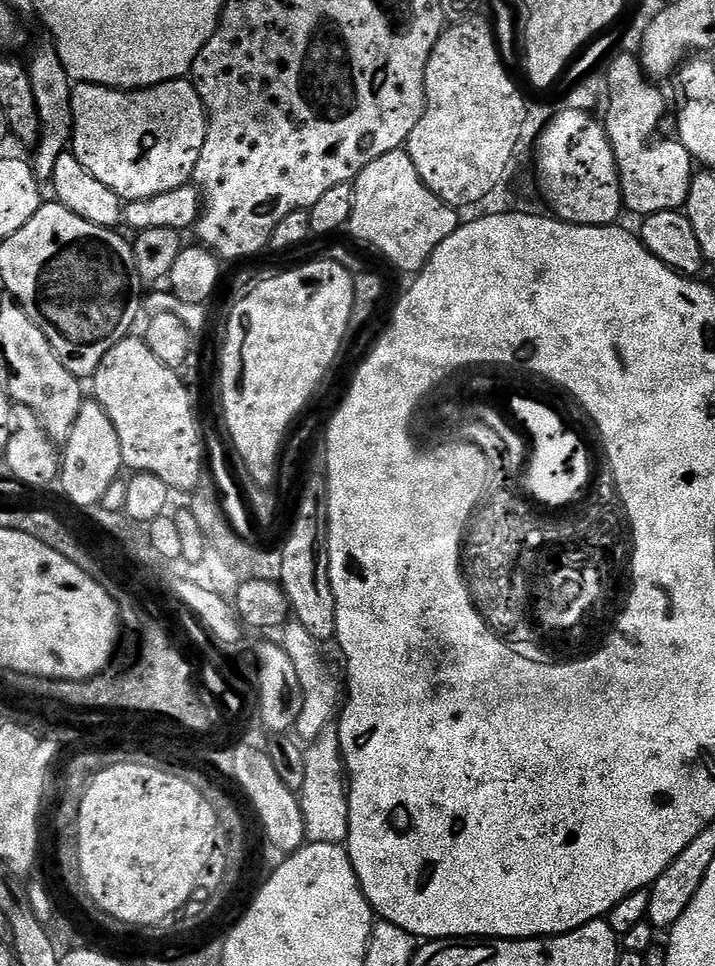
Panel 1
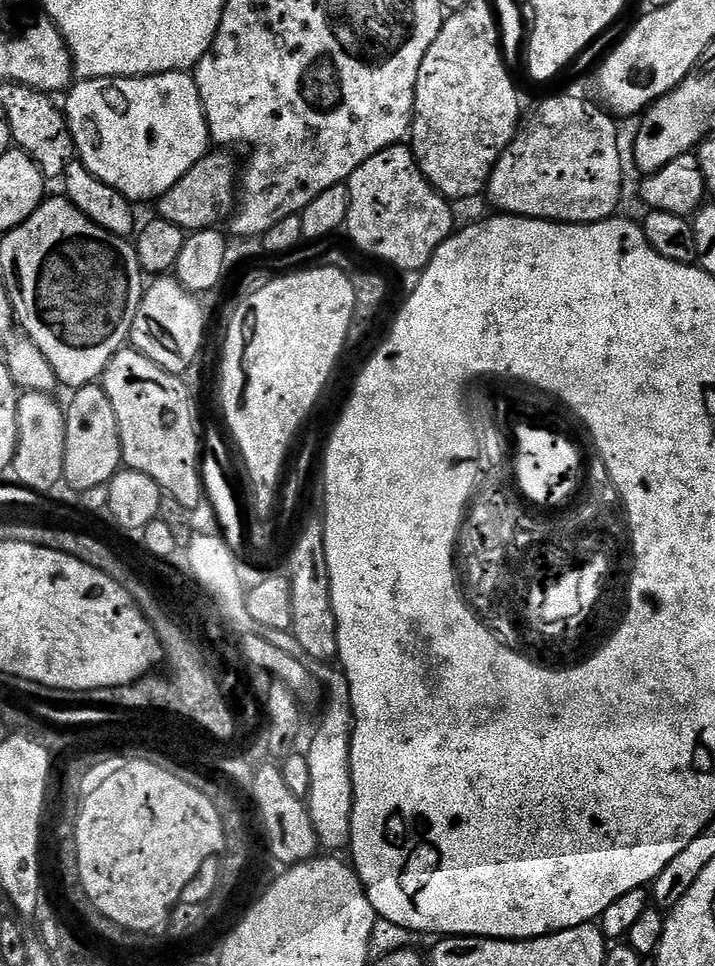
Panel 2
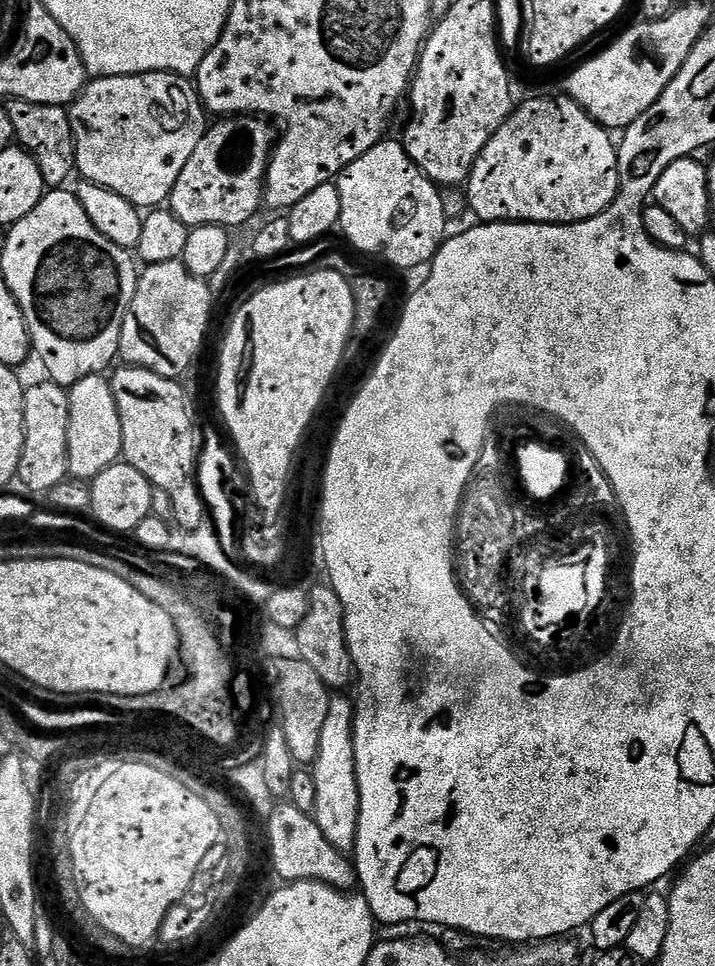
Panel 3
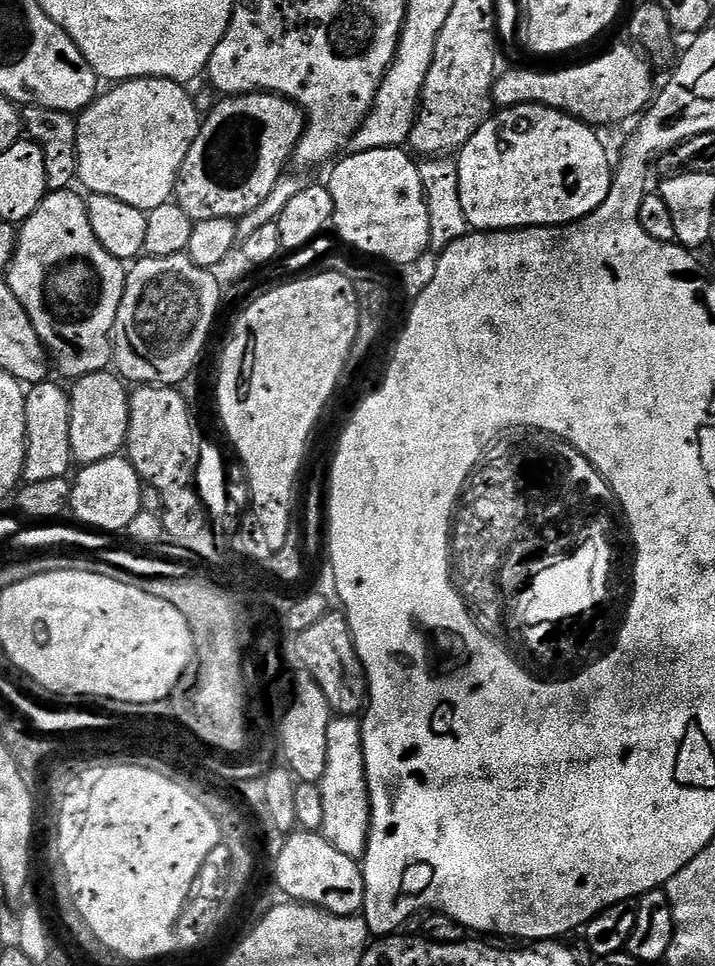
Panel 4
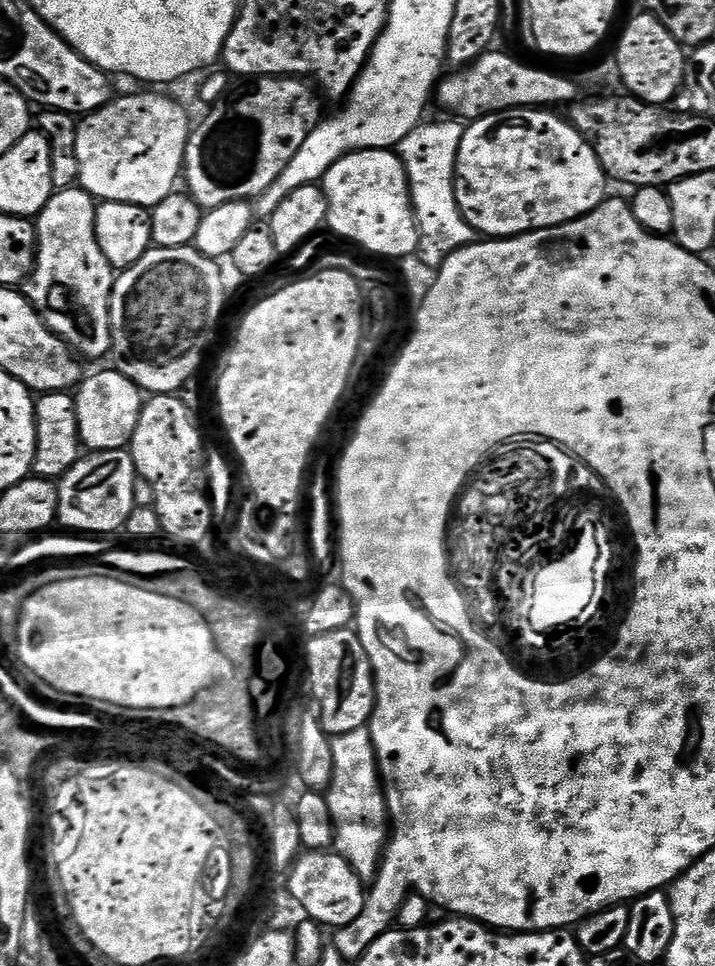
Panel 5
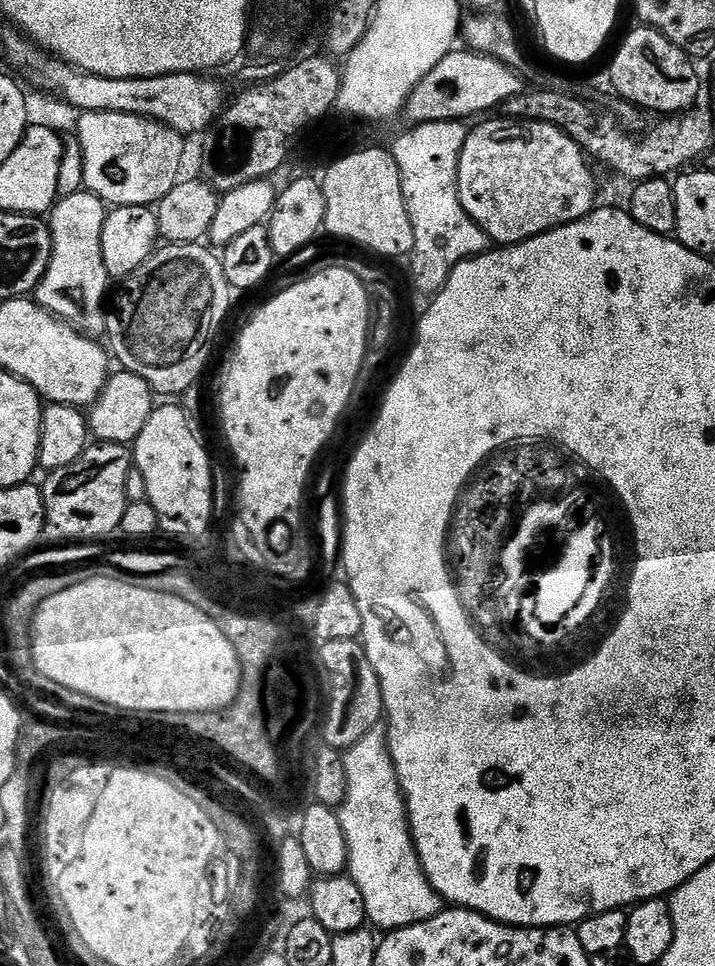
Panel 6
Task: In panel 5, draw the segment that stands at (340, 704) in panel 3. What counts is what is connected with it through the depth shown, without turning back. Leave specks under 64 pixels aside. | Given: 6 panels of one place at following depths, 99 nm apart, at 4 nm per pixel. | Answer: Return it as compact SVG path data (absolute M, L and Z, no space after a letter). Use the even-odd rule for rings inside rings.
M362 727L335 737L332 740L332 753L334 754L334 778L326 795L332 815L332 825L336 831L334 848L339 852L340 857L360 875L361 880L371 882L375 880L380 862L384 859L384 849L390 835L388 804L384 800L384 785L380 779L380 768L376 765L376 751L371 731L367 727Z

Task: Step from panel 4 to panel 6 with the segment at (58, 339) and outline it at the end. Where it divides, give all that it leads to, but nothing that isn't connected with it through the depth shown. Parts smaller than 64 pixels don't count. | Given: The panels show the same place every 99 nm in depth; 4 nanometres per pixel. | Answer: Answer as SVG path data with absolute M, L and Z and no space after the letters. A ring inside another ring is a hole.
M81 190L57 199L50 213L50 266L34 293L34 299L40 307L51 312L56 319L88 334L104 324L100 307L104 304L104 295L110 285L106 266L102 262L102 226L105 215L104 201L90 191Z

